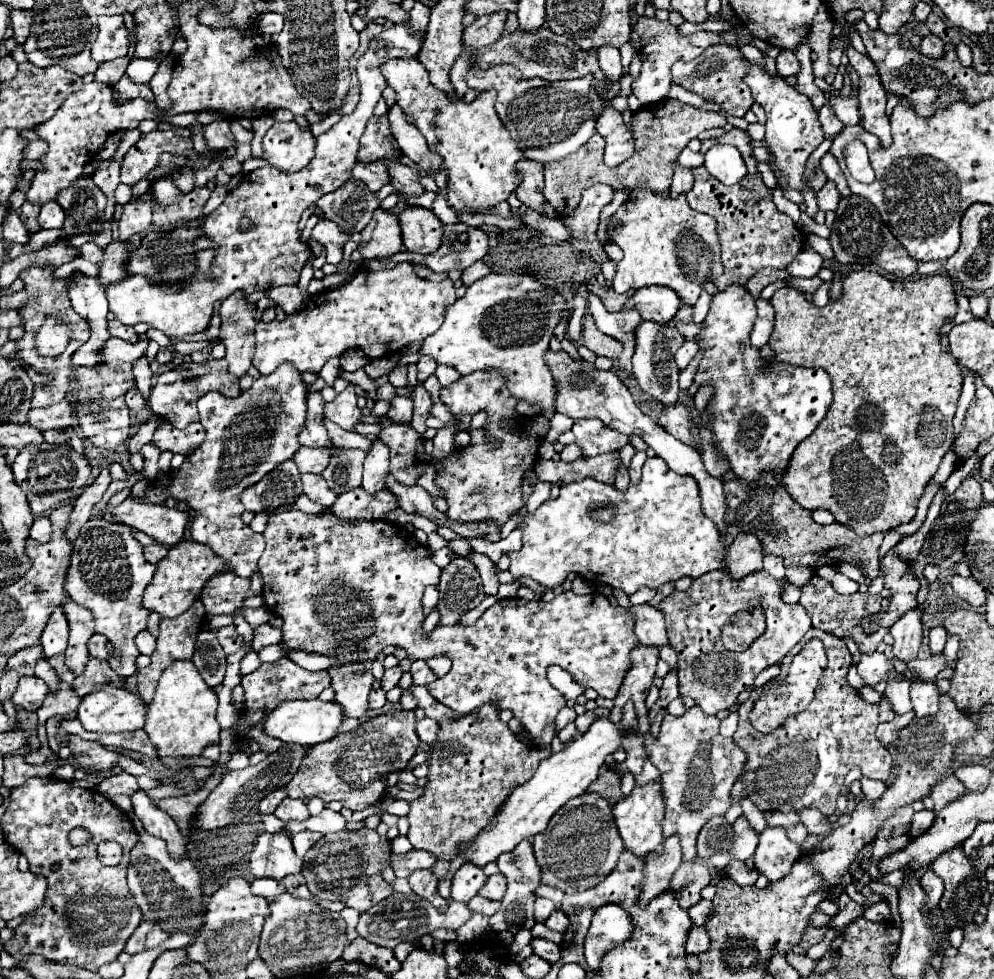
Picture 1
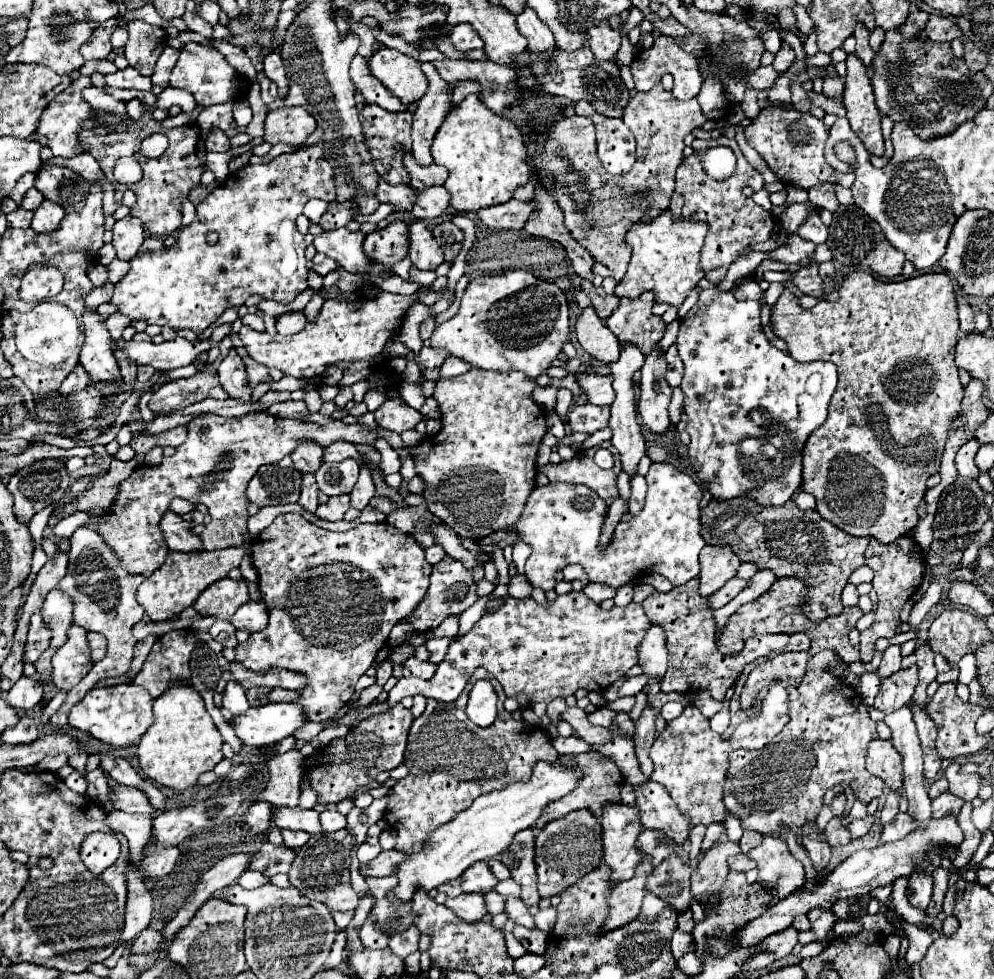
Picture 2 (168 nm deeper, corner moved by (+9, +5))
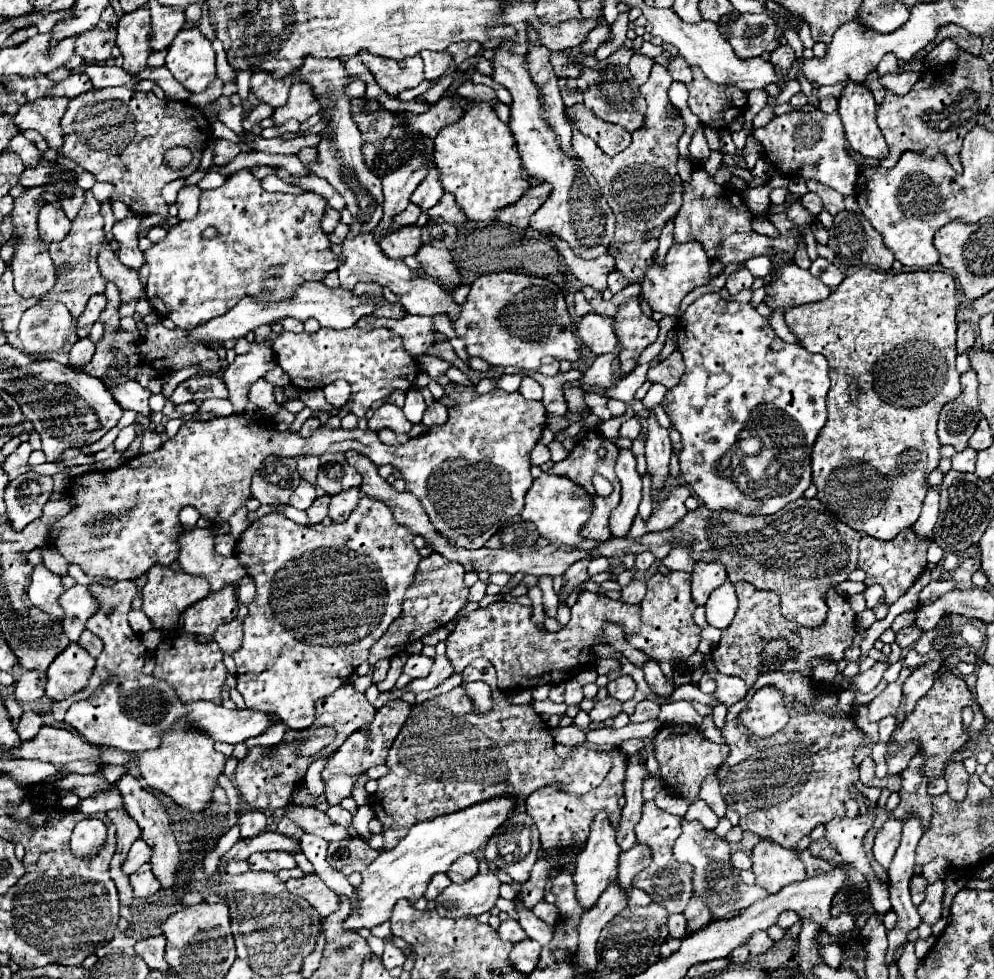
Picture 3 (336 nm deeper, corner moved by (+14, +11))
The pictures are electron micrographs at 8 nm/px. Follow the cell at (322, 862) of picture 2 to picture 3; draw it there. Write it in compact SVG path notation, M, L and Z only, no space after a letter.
M306 874L302 878L290 878L286 882L286 888L292 894L298 894L306 898L322 918L330 916L340 908L340 896L326 886L326 882L318 874Z

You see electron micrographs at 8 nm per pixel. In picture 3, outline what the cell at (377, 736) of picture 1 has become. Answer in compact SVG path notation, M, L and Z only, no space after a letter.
M388 700L382 708L376 710L376 716L372 720L372 724L356 730L352 736L346 738L346 742L330 756L330 762L326 764L324 772L322 772L322 780L328 782L332 776L340 776L340 774L348 774L352 778L360 776L364 770L368 770L370 766L378 766L386 762L388 750L392 746L392 742L396 740L400 728L404 726L408 714L410 714L410 704L406 704L404 700Z

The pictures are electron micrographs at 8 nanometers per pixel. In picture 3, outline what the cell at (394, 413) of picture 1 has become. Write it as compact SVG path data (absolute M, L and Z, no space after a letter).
M384 402L382 406L378 406L372 414L372 418L368 420L368 426L372 430L382 430L382 428L390 428L394 432L410 432L412 430L412 422L404 416L402 408Z

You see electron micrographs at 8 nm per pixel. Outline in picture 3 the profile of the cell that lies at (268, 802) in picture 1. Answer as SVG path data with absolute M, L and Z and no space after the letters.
M246 810L240 820L240 836L242 838L252 838L252 836L258 836L266 830L268 822L266 822L266 816L262 810Z

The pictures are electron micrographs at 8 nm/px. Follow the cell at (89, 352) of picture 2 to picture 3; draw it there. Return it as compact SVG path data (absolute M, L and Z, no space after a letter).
M108 366L104 384L108 386L110 394L118 400L118 404L124 410L134 410L134 412L140 412L144 416L150 414L150 406L148 406L150 390L142 388L138 382L132 382L130 378L126 378L118 368Z

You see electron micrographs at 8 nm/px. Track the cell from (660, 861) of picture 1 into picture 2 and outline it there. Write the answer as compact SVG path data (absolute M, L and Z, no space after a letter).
M645 858L639 862L637 872L631 880L619 882L613 888L613 892L609 894L609 914L607 914L605 926L601 926L601 930L613 930L613 928L625 926L639 916L641 900L647 894L645 882L647 882L647 876L651 870L653 870L651 858L649 858L649 862Z

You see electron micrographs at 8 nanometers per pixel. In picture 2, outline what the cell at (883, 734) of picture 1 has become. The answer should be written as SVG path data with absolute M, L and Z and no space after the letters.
M873 740L869 744L867 770L873 776L881 778L891 790L899 790L903 786L901 756L889 740Z

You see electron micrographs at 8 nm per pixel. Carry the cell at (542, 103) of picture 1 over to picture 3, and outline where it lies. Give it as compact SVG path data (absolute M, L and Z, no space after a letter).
M444 50L444 52L420 52L424 60L424 78L426 80L436 80L440 78L454 62L454 58Z

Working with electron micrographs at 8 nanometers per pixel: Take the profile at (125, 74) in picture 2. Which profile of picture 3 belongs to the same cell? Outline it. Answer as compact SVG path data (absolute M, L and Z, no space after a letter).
M90 64L86 68L88 78L92 80L94 86L124 86L124 88L136 88L138 78L130 72L126 72L122 66L102 66L102 64Z

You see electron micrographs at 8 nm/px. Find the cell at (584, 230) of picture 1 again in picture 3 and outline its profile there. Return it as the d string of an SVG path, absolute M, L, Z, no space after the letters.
M615 270L607 276L607 283L612 294L616 294L626 286L630 285L630 282L628 282L618 270Z

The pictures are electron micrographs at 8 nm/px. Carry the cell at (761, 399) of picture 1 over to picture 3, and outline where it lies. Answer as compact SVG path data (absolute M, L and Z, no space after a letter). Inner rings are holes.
M714 292L700 296L686 308L684 316L676 322L676 334L686 372L680 378L680 384L666 392L664 404L674 428L682 436L680 458L686 484L710 510L728 508L744 514L772 514L784 508L784 504L800 498L812 484L810 452L820 428L826 424L824 400L830 388L828 360L820 354L806 352L800 344L782 342L770 328L768 320L760 316L750 302L740 304L724 300ZM742 430L750 430L750 434L760 436L760 440L770 436L776 444L784 444L780 452L786 452L786 464L782 464L780 476L776 478L780 482L760 482L776 452L762 448L760 456L746 456L736 444Z

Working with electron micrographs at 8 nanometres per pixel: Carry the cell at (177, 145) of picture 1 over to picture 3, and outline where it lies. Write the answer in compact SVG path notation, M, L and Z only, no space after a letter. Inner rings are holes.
M94 88L70 100L70 108L62 120L62 132L64 132L64 146L60 148L60 152L66 158L78 162L84 170L92 172L98 182L112 182L116 190L110 196L110 200L124 202L134 214L140 216L160 214L162 218L166 218L168 204L164 202L160 190L164 184L180 176L190 176L200 166L204 144L210 138L210 122L196 106L176 100L158 100L154 92L138 92L128 88ZM176 146L184 146L192 152L192 162L180 170L164 164L166 150Z

